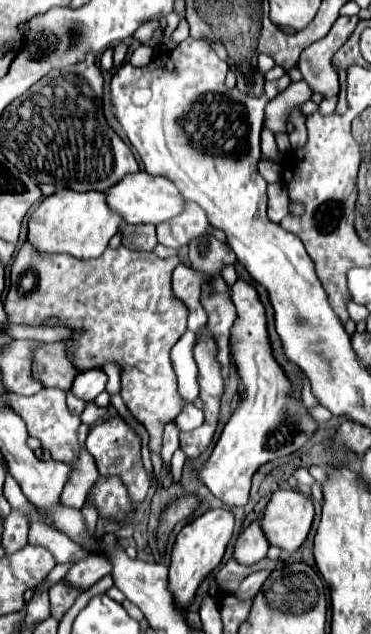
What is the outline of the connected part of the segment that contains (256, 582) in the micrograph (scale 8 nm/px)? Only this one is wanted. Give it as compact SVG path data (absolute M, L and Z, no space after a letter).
M258 570L258 572L250 574L250 576L246 576L242 580L242 586L238 586L238 594L242 594L242 598L252 600L256 596L256 592L262 588L264 580L268 578L268 574L270 574L270 570Z

